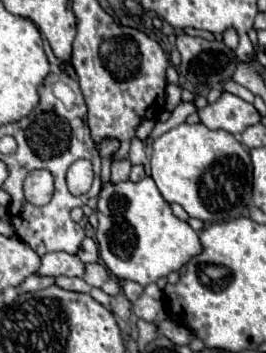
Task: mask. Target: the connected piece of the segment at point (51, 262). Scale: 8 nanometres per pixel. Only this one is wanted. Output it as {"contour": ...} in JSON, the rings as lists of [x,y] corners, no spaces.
{"contour":[[[47,253],[41,257],[41,267],[37,269],[37,275],[41,277],[81,277],[83,275],[83,263],[77,255],[69,253]]]}

